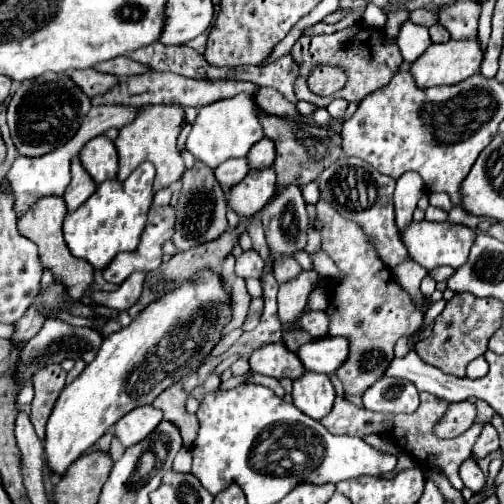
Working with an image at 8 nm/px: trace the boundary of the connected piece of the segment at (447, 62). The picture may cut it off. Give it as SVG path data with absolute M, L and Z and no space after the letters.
M450 39L446 43L432 43L424 51L424 55L412 63L410 73L416 81L416 85L420 85L420 89L428 89L434 85L454 85L454 83L460 83L460 81L468 79L470 75L478 73L482 59L484 59L484 53L480 49L478 39L462 39L462 41Z

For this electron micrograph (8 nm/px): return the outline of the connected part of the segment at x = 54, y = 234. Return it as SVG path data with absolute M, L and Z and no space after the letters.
M46 197L40 199L36 205L32 205L32 209L18 221L18 231L22 237L30 239L32 243L36 243L38 247L38 257L40 257L40 265L52 271L54 281L58 281L60 285L64 285L70 301L80 301L84 297L84 293L90 289L90 285L94 283L94 269L92 265L88 265L86 261L80 261L76 257L72 257L72 253L68 253L64 239L62 239L62 221L64 221L64 213L66 213L66 205L64 199L60 197Z

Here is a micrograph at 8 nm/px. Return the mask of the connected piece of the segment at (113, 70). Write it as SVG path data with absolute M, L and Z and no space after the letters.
M116 57L112 61L98 63L94 69L102 71L102 73L116 75L116 77L130 77L130 75L140 75L140 73L150 71L150 69L144 69L144 65L136 65L136 61L130 61L128 57Z

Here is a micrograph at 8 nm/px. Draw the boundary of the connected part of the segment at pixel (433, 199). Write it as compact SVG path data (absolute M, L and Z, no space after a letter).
M430 193L430 195L428 195L428 201L430 201L432 207L438 207L438 209L442 209L442 211L446 211L446 213L452 209L450 197L448 197L446 193Z

